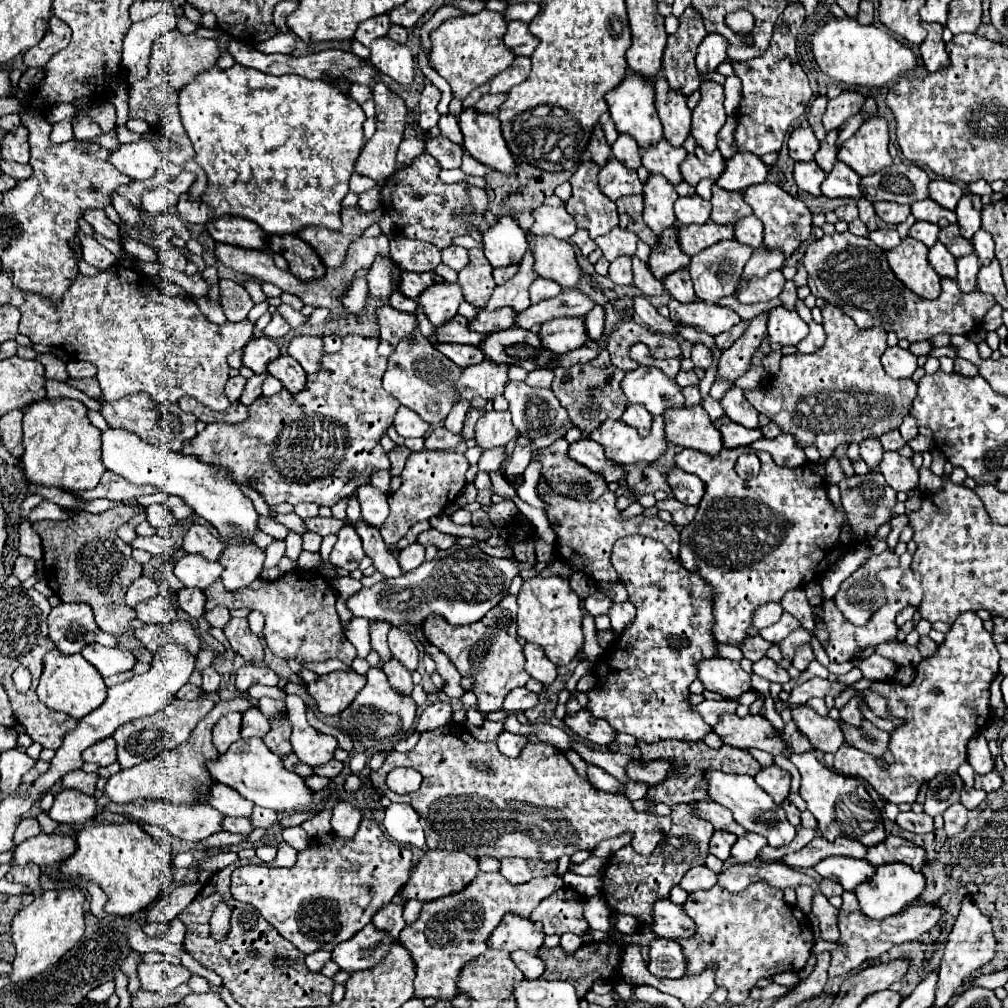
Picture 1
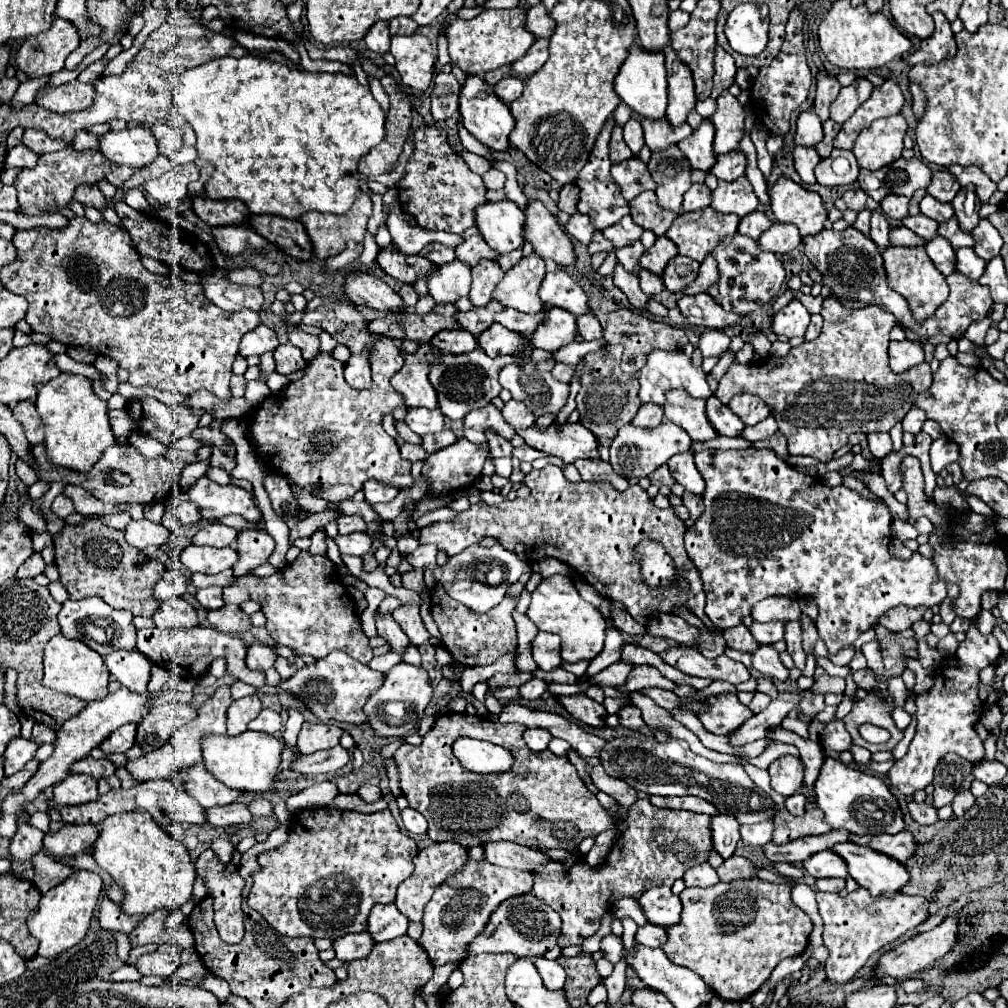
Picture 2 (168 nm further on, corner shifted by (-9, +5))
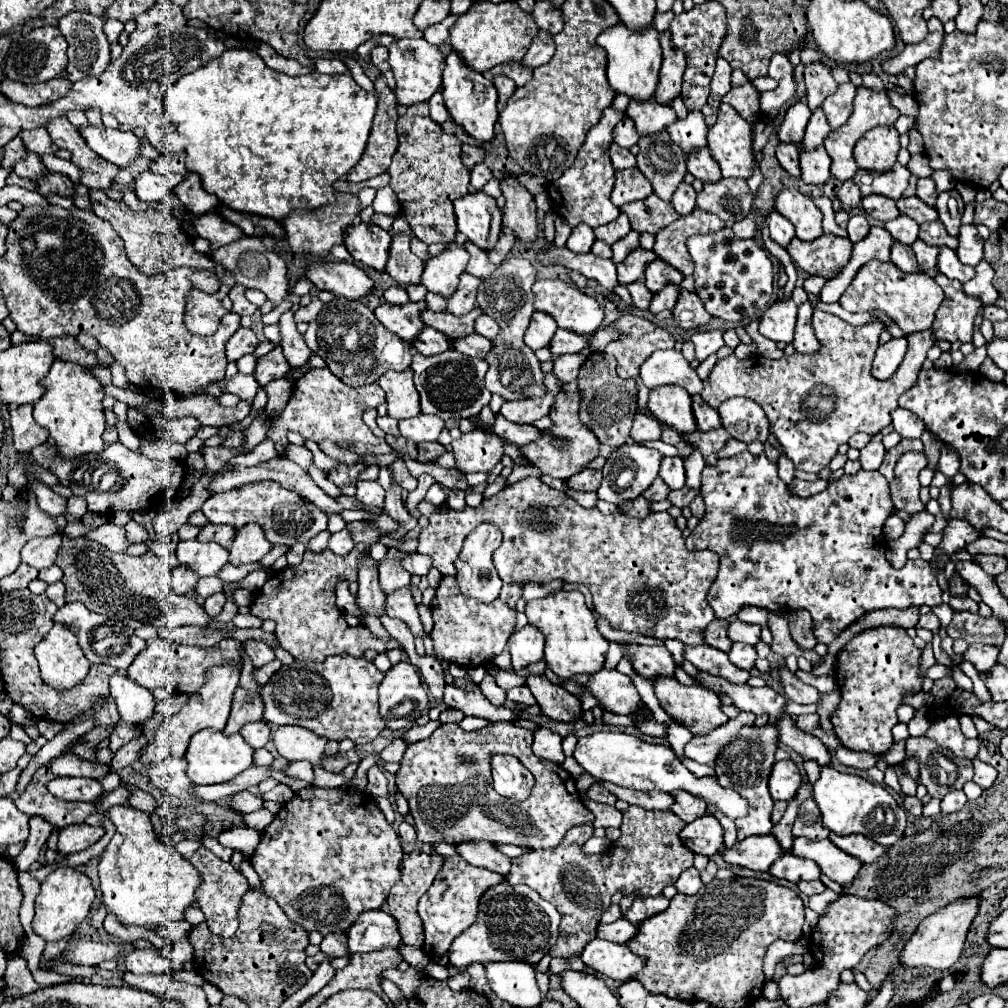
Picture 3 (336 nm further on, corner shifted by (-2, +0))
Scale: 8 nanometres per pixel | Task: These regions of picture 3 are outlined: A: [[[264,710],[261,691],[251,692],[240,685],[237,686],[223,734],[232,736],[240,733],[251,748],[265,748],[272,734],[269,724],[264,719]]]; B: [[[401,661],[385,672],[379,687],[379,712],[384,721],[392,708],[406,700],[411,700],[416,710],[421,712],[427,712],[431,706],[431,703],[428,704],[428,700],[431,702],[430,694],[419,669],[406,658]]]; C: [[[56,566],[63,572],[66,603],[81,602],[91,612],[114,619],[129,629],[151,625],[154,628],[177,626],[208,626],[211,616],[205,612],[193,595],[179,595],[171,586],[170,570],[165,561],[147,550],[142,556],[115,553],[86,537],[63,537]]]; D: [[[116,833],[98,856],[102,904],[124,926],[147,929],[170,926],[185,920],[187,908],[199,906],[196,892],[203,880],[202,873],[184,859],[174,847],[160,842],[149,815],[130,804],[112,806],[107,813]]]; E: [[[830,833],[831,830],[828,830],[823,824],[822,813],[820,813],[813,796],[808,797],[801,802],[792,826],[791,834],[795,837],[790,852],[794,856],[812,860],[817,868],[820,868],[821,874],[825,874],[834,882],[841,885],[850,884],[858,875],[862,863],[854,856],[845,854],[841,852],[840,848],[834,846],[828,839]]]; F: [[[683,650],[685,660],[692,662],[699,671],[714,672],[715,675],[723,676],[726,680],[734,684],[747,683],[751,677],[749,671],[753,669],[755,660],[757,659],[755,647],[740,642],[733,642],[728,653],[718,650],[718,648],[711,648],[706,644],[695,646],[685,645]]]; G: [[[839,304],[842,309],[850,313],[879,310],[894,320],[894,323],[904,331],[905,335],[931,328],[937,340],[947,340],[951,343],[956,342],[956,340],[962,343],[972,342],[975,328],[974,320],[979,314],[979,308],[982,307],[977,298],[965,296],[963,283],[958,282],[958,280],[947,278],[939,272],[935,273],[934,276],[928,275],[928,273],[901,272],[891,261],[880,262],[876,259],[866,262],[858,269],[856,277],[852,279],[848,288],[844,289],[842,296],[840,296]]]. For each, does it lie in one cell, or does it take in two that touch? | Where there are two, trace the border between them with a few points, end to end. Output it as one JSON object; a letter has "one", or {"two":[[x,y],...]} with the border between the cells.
{"A":{"two":[[263,719],[248,722],[240,732]]},"B":"one","C":"one","D":"one","E":{"two":[[795,837],[804,836],[817,840],[827,839]]},"F":{"two":[[727,653],[728,660],[735,667],[748,671]]},"G":{"two":[[934,276],[934,281],[941,288],[944,296],[935,312],[931,327]]}}

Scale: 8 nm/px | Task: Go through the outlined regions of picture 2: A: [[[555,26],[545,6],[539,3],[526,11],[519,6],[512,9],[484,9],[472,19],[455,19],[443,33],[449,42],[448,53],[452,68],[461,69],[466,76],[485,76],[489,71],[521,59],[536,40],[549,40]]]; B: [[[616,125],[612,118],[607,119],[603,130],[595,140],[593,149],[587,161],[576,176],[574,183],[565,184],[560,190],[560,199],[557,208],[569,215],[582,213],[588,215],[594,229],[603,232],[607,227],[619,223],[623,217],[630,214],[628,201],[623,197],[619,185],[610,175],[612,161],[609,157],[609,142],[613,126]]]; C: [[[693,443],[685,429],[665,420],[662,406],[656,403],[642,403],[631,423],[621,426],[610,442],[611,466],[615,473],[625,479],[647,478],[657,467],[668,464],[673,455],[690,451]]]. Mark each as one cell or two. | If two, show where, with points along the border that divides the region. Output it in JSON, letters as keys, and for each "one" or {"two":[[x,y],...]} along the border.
{"A":{"two":[[526,11],[523,26],[536,39]]},"B":{"two":[[575,182],[574,184],[579,189],[576,203],[577,211]]},"C":{"two":[[665,420],[653,427],[630,424]]}}

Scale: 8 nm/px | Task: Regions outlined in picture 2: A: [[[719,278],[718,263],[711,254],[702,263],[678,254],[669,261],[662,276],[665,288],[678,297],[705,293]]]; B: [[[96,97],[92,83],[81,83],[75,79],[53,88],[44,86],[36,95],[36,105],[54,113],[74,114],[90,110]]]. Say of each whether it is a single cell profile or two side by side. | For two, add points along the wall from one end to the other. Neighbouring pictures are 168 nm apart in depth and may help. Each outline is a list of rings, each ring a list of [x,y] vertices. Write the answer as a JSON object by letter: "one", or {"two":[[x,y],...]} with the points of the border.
{"A":{"two":[[700,263],[696,277],[682,293]]},"B":"one"}

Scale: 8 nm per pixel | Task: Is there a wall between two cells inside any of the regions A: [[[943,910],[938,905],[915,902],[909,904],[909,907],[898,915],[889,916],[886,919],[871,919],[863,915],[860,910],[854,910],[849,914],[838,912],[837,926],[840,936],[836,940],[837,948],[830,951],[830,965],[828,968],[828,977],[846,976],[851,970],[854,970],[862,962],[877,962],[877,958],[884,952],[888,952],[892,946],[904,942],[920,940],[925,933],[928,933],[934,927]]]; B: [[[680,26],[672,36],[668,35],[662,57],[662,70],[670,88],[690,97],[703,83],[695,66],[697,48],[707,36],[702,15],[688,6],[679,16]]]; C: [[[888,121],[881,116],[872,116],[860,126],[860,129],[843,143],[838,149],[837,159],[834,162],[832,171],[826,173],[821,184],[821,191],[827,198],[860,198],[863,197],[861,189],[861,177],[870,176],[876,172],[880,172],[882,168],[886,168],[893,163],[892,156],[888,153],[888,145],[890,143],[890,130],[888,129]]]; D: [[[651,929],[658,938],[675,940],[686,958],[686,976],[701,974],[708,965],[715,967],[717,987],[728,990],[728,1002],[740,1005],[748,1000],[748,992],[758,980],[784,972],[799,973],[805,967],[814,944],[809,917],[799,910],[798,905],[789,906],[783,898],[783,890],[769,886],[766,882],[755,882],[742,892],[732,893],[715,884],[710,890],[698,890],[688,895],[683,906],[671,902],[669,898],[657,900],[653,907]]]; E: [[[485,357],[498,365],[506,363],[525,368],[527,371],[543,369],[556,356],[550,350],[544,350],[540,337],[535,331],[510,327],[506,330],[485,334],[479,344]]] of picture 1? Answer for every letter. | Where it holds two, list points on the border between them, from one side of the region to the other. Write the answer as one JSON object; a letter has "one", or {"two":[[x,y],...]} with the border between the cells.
{"A":"one","B":"one","C":{"two":[[836,159],[846,163],[861,176]]},"D":{"two":[[682,906],[681,909],[693,921],[694,933],[690,937],[678,938],[675,941]]},"E":"one"}

